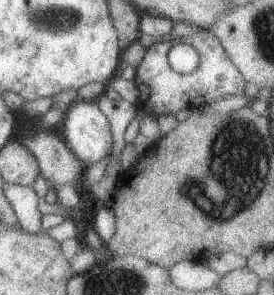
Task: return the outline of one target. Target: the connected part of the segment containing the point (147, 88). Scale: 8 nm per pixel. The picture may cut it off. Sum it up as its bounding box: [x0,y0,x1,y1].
[129,29,246,118]

